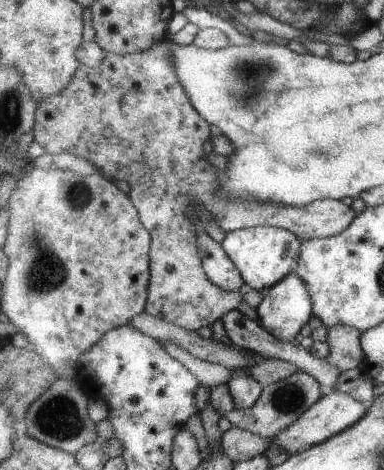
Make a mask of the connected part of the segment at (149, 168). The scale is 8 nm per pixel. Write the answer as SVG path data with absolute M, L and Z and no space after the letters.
M158 45L154 49L126 55L110 53L96 67L80 67L68 89L44 99L38 106L36 115L32 137L46 154L74 153L96 165L104 179L112 183L129 183L128 194L135 202L140 219L152 236L151 283L145 310L154 317L184 329L197 330L214 325L228 311L240 308L244 301L244 295L228 295L224 289L212 283L203 268L198 233L188 217L191 213L197 215L196 206L202 205L226 235L242 228L276 226L292 231L301 241L326 239L342 233L356 219L356 211L352 207L332 198L294 207L278 205L272 201L230 201L228 197L220 197L220 183L224 179L222 171L208 162L209 155L202 149L203 142L211 139L212 125L198 113L195 105L192 105L191 97L188 97L176 73L172 49L168 45Z

